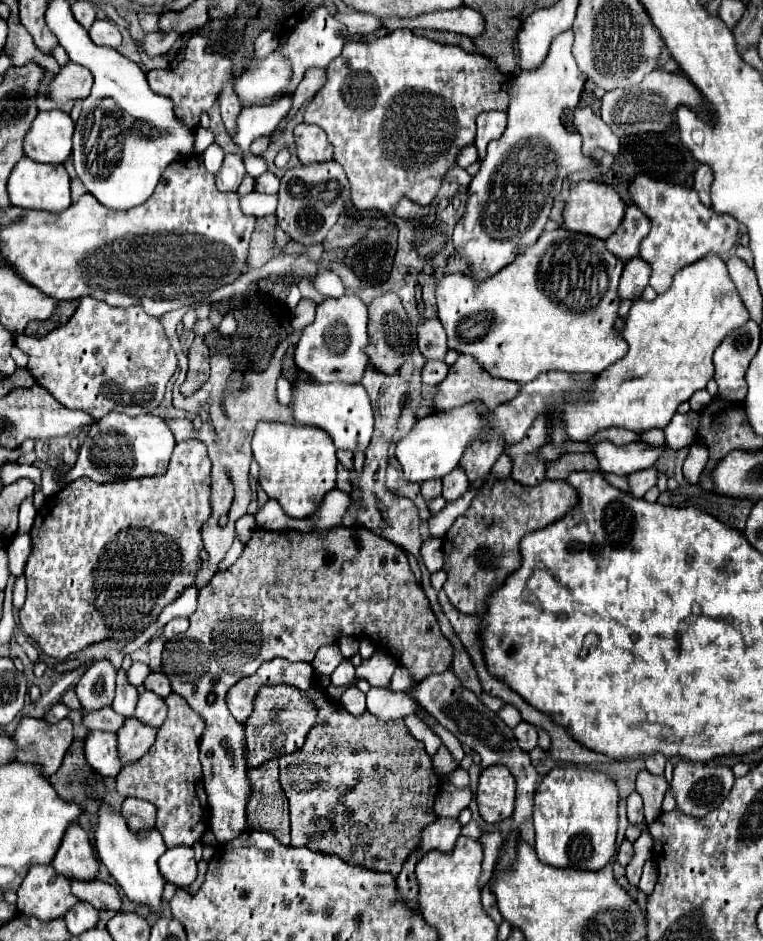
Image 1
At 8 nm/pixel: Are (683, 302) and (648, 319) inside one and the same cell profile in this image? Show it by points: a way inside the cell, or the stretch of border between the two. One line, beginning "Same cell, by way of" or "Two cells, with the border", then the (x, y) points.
Same cell, by way of (659, 318)

